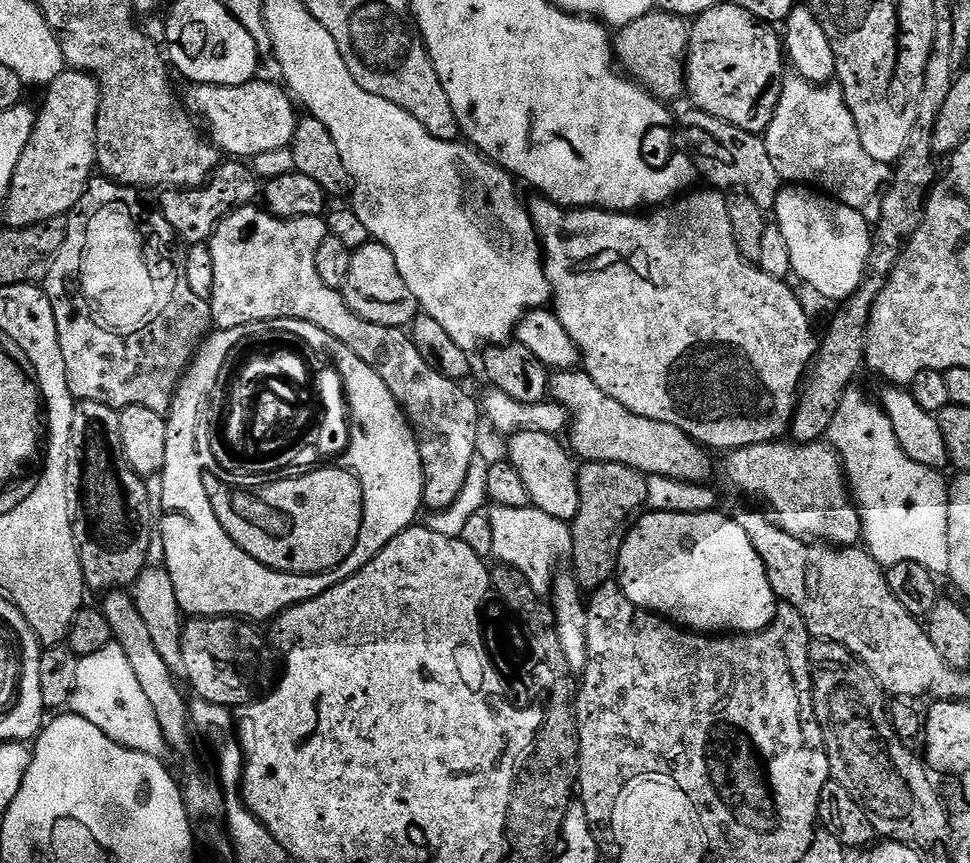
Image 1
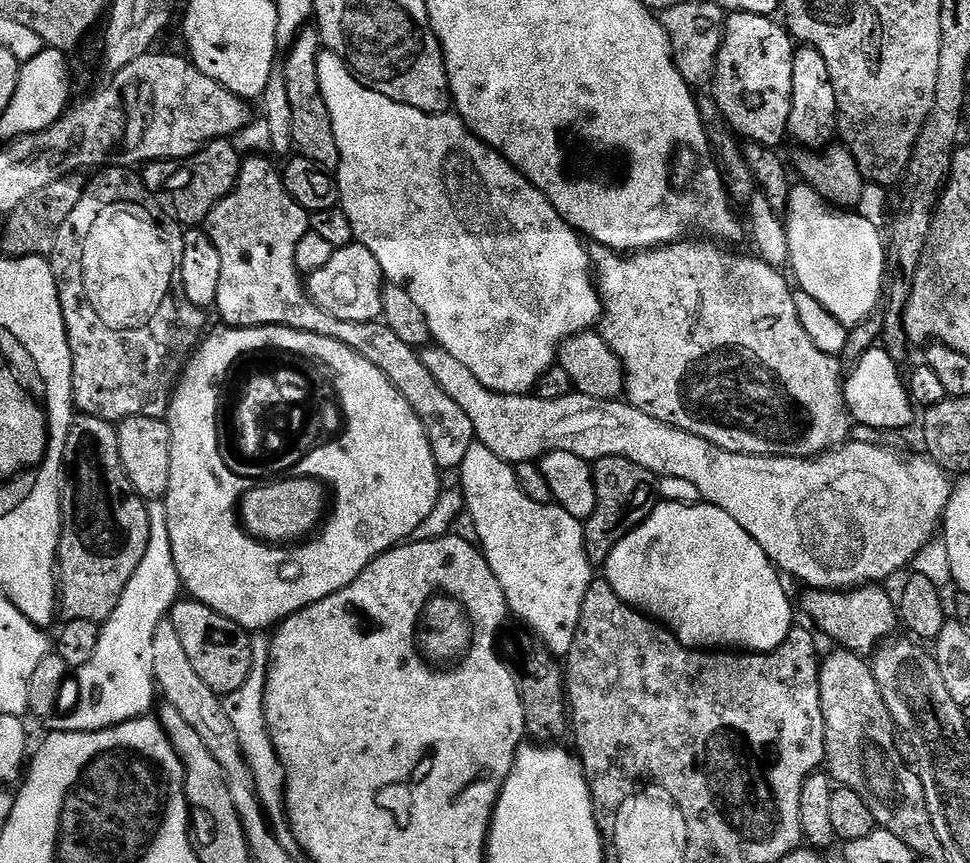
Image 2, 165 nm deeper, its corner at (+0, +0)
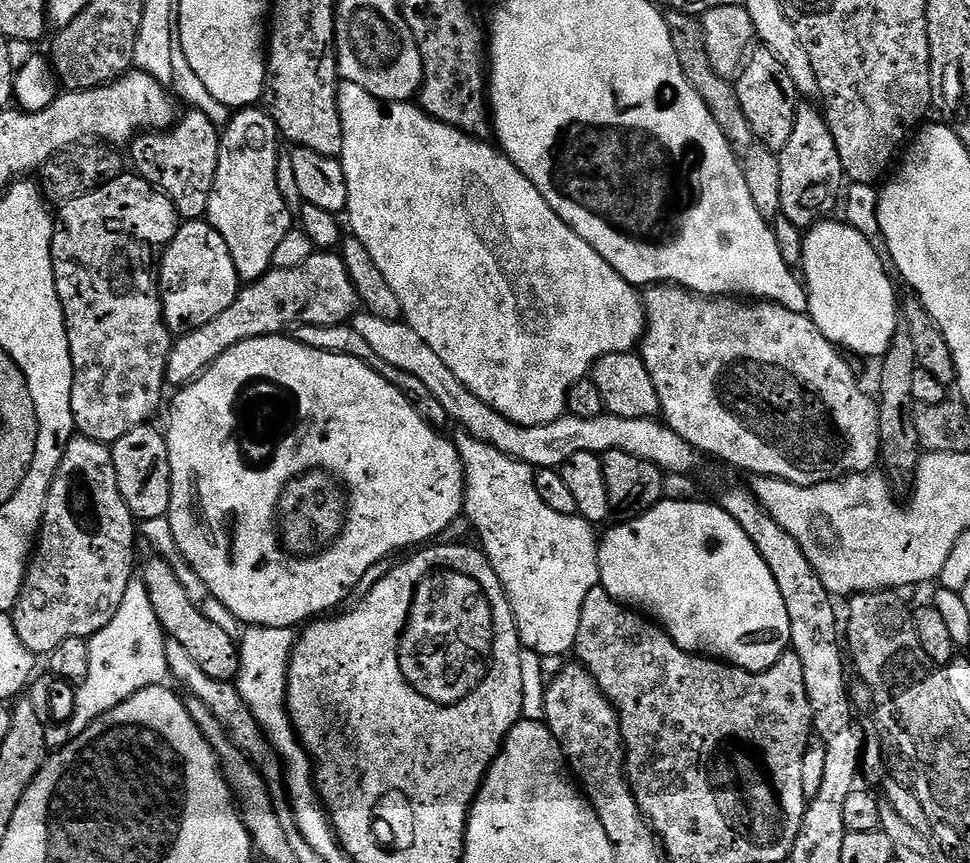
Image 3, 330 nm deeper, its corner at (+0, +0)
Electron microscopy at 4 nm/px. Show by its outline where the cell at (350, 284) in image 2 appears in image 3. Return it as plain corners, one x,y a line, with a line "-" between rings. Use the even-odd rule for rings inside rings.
320,250
302,262
302,266
294,266
294,270
272,268
261,280
241,287
234,302
230,302
229,308
222,310
214,322
206,322
206,326
187,332
173,343
168,359
167,383
175,386
192,383
218,358
222,358
230,346
238,346
238,342
283,333
287,324
314,328
340,326
351,321
357,311
358,297
343,256

